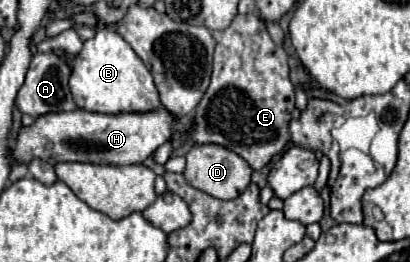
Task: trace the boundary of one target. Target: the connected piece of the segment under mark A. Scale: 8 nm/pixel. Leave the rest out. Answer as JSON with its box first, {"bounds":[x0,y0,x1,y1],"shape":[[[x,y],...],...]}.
{"bounds":[17,53,77,119],"shape":[[[35,53],[31,59],[31,69],[27,71],[25,83],[17,95],[17,109],[25,115],[31,115],[33,119],[57,111],[75,111],[77,105],[71,97],[67,83],[69,75],[71,75],[71,67],[65,63],[61,53]]]}

